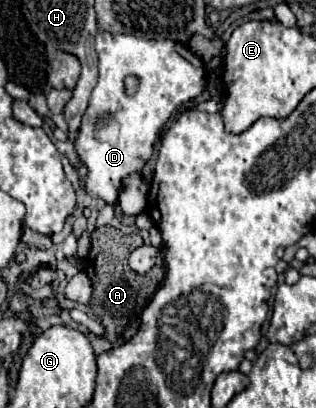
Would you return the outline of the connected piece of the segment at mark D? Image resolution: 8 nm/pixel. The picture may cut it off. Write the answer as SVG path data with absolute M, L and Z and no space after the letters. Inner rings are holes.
M98 33L94 47L100 59L100 77L92 91L90 105L82 115L74 145L78 161L88 169L84 177L86 193L114 203L122 181L132 173L140 173L144 163L152 157L154 141L176 107L204 91L204 65L186 45L170 39L152 41L134 35ZM130 73L140 79L140 89L132 97L124 93L124 77Z

